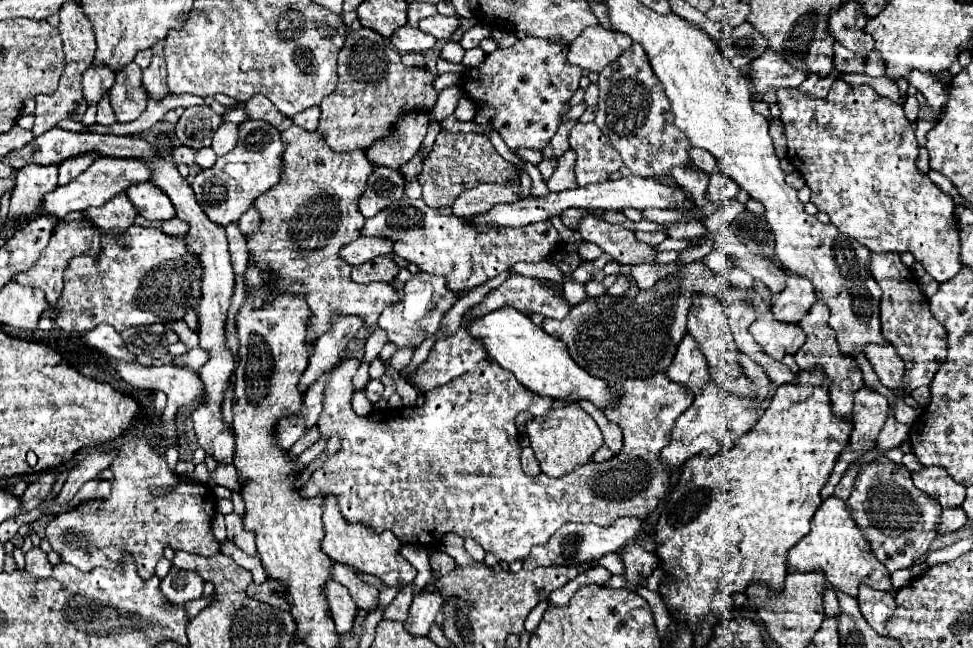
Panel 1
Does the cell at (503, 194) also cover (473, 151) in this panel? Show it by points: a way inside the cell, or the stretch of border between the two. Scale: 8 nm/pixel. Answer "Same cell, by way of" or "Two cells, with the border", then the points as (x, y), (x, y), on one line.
Two cells, with the border (452, 207), (462, 192), (478, 187), (480, 184), (508, 185), (518, 180)

